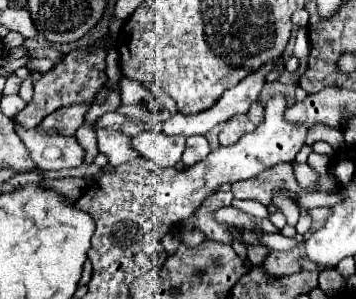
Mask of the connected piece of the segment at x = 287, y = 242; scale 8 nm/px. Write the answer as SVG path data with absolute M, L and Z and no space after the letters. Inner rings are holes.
M264 233L263 237L261 237L261 241L270 249L278 251L288 251L297 245L295 238L285 237L279 233Z

